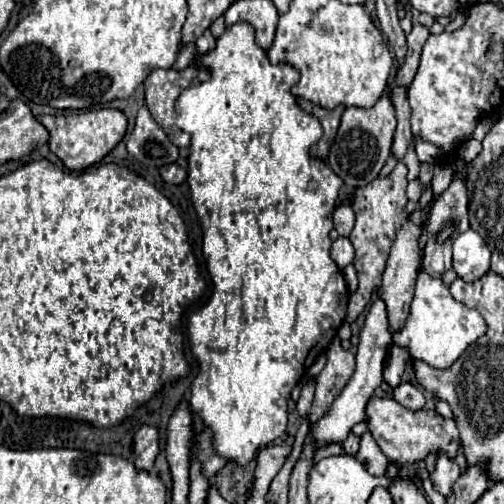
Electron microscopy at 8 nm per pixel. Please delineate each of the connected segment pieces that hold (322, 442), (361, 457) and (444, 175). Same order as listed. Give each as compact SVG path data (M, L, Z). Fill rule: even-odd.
M377 299L365 319L365 325L361 329L359 335L359 347L357 347L357 365L355 365L355 373L349 379L349 383L345 385L345 389L341 391L341 395L333 401L331 409L325 413L325 417L321 421L317 421L317 427L313 429L313 439L315 439L315 447L325 447L329 443L339 443L343 441L349 431L353 429L355 423L365 419L365 405L371 399L373 391L381 385L383 381L383 363L385 363L385 355L389 351L391 345L391 333L389 333L389 323L387 323L387 311L385 311L385 303L381 299Z
M365 433L361 437L361 447L357 451L357 461L371 473L371 475L383 475L387 469L387 457L381 453L379 445L373 441L371 433Z
M437 165L435 175L431 179L431 189L433 189L433 201L451 185L453 181L453 171L447 165Z

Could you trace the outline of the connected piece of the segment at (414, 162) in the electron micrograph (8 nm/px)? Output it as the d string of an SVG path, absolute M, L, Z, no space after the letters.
M413 139L413 143L411 143L411 147L409 147L409 151L405 154L402 161L408 167L407 179L408 181L412 181L419 177L420 173L420 162L417 158L415 151L413 151L413 147L415 147L415 143L417 143L417 139Z

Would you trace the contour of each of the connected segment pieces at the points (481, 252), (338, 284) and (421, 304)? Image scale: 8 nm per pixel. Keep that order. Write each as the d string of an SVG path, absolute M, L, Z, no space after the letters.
M473 229L461 233L453 243L453 269L463 281L477 281L489 271L491 251Z
M235 23L233 27L225 29L225 33L217 39L215 49L209 51L207 55L203 55L203 59L201 59L201 63L211 69L211 79L199 83L199 87L185 89L175 103L175 111L177 111L175 123L181 131L191 135L187 183L189 183L189 191L191 191L191 203L203 225L203 255L207 259L207 269L213 279L213 295L211 295L209 303L189 317L189 343L191 343L193 357L199 361L199 375L191 383L189 405L191 405L191 411L201 417L203 425L213 431L215 453L241 467L245 467L249 461L253 461L257 457L255 453L259 449L267 447L269 443L273 443L277 437L281 437L285 433L287 401L291 397L291 389L299 383L299 379L313 365L313 361L321 353L327 351L329 341L337 335L341 323L345 321L345 311L347 311L347 301L349 301L347 283L343 279L343 273L335 265L335 261L329 257L329 249L331 249L329 231L333 229L331 215L333 215L339 187L343 181L329 169L327 163L311 161L311 157L309 157L309 149L311 149L311 145L315 145L321 139L323 129L321 129L321 123L313 115L299 109L299 105L295 103L295 97L291 95L291 87L299 81L299 73L291 65L285 65L285 63L273 65L267 59L267 53L261 47L257 47L253 35L255 33L249 23Z
M419 273L415 299L411 303L411 313L405 321L405 327L393 335L395 345L407 347L413 359L421 359L431 367L445 369L449 367L461 353L485 333L485 321L475 311L465 307L463 303L455 301L449 293L449 287L443 285L441 279L433 279L427 273Z

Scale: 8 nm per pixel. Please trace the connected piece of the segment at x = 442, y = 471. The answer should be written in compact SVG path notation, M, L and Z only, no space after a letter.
M439 453L437 457L437 469L431 473L431 481L433 481L433 487L443 493L445 497L451 495L451 487L455 483L455 477L459 477L459 467L453 459L445 457L443 453Z

